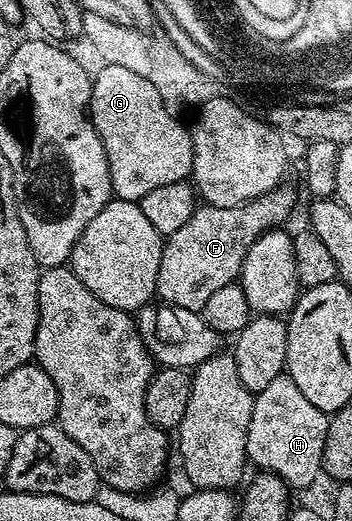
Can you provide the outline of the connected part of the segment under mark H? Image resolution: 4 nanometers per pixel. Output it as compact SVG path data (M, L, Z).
M286 375L273 379L273 383L269 383L265 386L265 391L254 394L253 413L249 422L248 431L248 447L247 447L247 460L253 466L256 465L256 470L264 473L271 473L275 477L279 477L290 487L292 490L300 491L305 487L309 487L310 484L319 478L323 473L323 456L325 455L325 441L327 439L327 423L329 417L328 414L323 413L317 407L313 407L313 403L309 403L309 399L305 399L305 395L297 388L297 383L293 383L293 379Z

